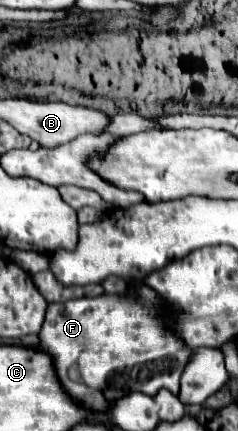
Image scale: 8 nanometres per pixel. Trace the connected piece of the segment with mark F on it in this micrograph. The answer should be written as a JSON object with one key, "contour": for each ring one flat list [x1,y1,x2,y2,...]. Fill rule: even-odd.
{"contour":[[142,284,134,286,128,294,122,296,102,294,96,298,70,300,66,304,48,304,46,320,38,338,40,342,36,348,46,350,46,354,54,358,54,368,58,374,58,382,62,382,62,388,72,394,72,398,78,398,78,402,82,402,86,410,102,414,110,410,110,402,126,396,128,392,142,392,154,396,160,388,166,388,178,396,178,380,192,354,192,350,186,348,176,334,164,328,158,296,154,294,154,290],[70,366,76,370,76,374,70,372]]}

